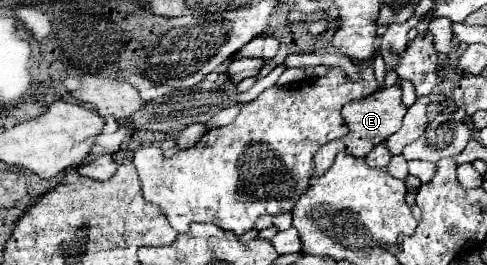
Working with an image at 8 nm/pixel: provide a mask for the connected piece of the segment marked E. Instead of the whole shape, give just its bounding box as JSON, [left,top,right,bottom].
[314,85,406,179]

